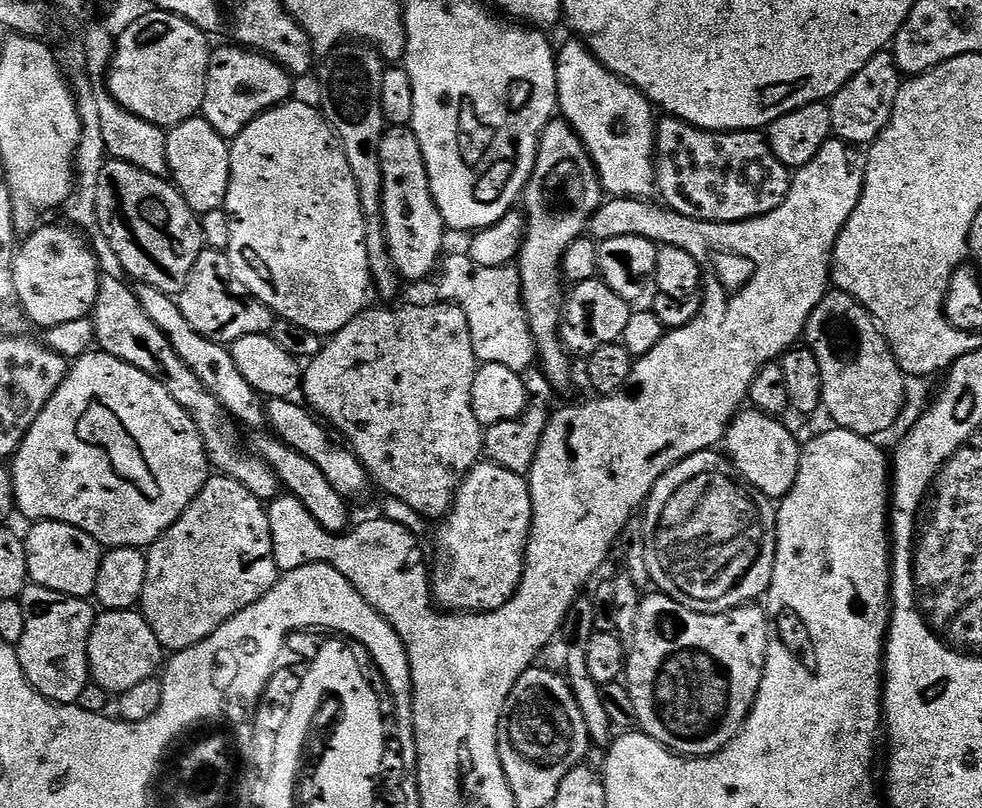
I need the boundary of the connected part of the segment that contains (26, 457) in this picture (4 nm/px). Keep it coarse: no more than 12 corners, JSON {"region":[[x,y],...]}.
{"region":[[74,361],[11,457],[15,507],[144,550],[210,475],[150,374]]}

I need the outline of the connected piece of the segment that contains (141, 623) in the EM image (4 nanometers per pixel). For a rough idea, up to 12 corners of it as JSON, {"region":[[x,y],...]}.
{"region":[[139,611],[97,615],[91,683],[119,694],[153,679],[162,649]]}

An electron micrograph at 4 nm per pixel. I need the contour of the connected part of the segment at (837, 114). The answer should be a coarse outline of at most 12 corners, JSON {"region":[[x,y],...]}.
{"region":[[879,52],[828,104],[833,133],[871,146],[886,130],[902,73]]}

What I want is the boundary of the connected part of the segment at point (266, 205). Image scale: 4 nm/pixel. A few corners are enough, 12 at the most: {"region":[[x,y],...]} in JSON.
{"region":[[319,107],[231,141],[226,253],[327,338],[368,300],[362,202]]}

